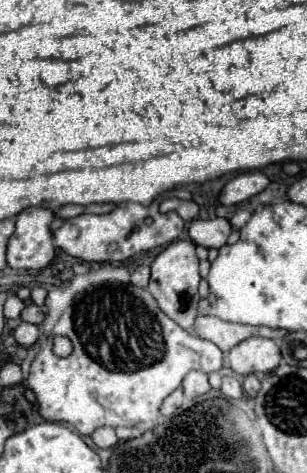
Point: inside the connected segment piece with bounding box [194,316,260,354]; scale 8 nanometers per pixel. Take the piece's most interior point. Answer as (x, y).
(225, 335)

